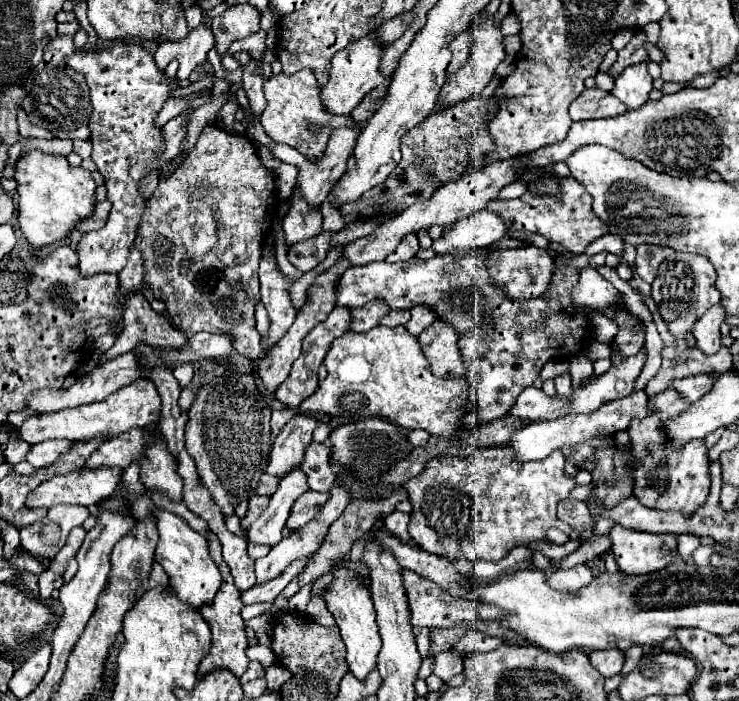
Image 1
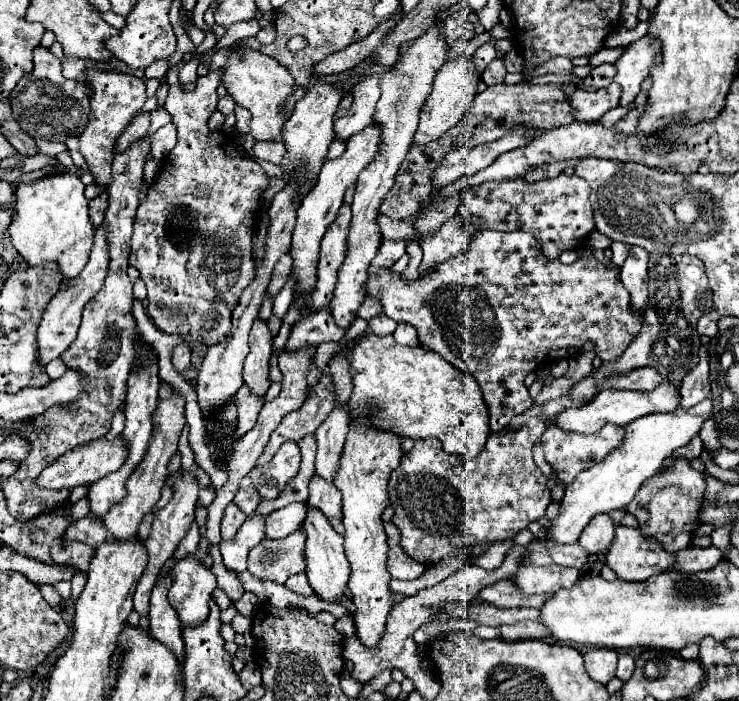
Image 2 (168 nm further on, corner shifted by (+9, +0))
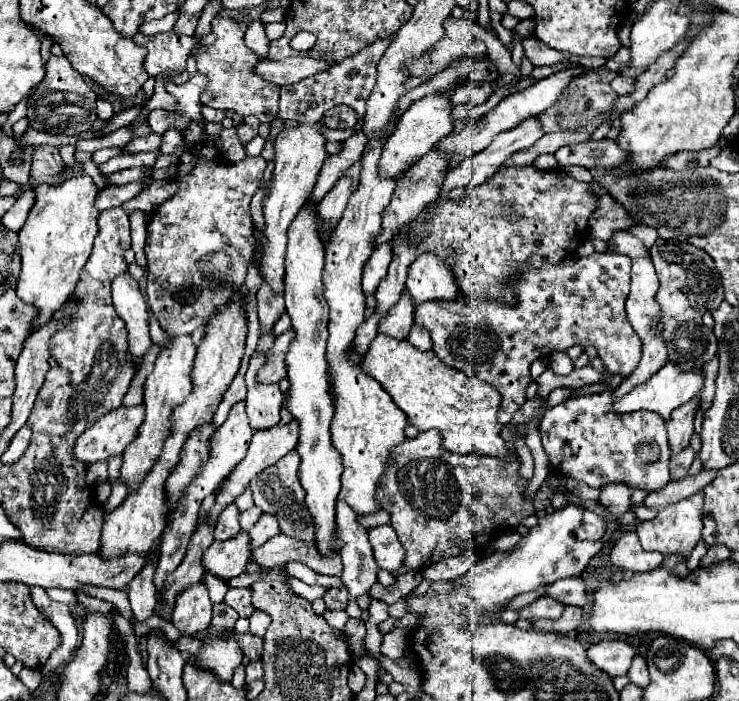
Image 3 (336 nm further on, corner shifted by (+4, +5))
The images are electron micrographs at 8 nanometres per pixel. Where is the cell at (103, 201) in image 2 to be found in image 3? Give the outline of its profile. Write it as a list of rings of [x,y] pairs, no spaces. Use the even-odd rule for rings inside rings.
[[[129,183],[129,185],[119,185],[119,187],[107,187],[97,195],[97,209],[105,211],[105,209],[113,209],[119,207],[123,201],[139,195],[143,191],[143,183]]]

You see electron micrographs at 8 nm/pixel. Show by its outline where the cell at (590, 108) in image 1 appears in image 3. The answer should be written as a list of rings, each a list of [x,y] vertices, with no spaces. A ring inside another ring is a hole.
[[[617,75],[613,81],[611,81],[611,87],[617,95],[629,95],[635,91],[635,79],[633,77],[621,77]]]

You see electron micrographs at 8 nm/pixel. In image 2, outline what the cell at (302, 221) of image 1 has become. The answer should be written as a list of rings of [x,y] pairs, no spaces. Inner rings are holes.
[[[288,250],[288,252],[276,262],[276,266],[274,266],[274,270],[272,270],[272,280],[270,280],[270,284],[268,284],[270,296],[276,296],[276,294],[280,292],[280,288],[284,286],[290,270],[292,270],[292,254],[290,254],[290,250]]]

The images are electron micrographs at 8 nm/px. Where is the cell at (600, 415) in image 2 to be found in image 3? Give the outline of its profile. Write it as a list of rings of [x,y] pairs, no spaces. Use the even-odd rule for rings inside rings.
[[[667,363],[661,371],[657,371],[649,381],[645,381],[643,385],[637,385],[631,393],[627,393],[625,397],[619,397],[613,403],[613,409],[617,413],[631,413],[631,411],[639,411],[639,409],[649,409],[659,413],[663,419],[669,419],[671,411],[677,409],[679,405],[691,401],[703,387],[703,371],[681,371],[675,363]]]

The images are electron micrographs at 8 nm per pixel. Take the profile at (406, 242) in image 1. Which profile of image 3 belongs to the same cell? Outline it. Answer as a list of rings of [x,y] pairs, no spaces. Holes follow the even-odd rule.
[[[383,243],[379,245],[373,255],[369,257],[369,261],[365,263],[365,271],[363,271],[363,293],[365,295],[371,295],[375,293],[377,285],[381,283],[381,279],[387,275],[387,267],[391,263],[391,245],[389,243]]]

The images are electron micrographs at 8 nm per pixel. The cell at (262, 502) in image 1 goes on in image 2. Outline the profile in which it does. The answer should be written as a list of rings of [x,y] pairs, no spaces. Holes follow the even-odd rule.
[[[234,502],[228,504],[222,518],[222,540],[232,540],[244,520],[246,520],[246,514]]]

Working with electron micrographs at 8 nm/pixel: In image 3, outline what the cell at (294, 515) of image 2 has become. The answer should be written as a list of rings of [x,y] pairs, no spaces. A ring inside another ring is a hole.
[[[263,513],[261,519],[249,529],[249,539],[251,539],[251,549],[261,547],[267,539],[271,539],[273,535],[279,533],[279,525],[277,519],[269,513]]]

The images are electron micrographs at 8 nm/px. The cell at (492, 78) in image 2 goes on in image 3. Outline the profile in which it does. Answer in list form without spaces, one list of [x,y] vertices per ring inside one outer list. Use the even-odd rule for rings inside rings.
[[[528,18],[521,20],[516,27],[514,28],[515,32],[519,35],[520,39],[523,40],[533,34],[535,27],[535,20],[534,18]],[[522,34],[527,34],[527,35],[522,35]]]

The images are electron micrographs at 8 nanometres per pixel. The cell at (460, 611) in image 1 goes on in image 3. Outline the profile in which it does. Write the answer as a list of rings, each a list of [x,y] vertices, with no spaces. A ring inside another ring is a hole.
[[[541,597],[537,601],[533,601],[531,605],[523,607],[519,611],[521,619],[559,619],[561,613],[565,611],[565,605],[553,597]]]

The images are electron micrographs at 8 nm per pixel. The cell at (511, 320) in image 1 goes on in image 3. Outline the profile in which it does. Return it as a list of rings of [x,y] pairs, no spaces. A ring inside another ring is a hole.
[[[593,253],[581,257],[575,265],[553,265],[541,269],[525,269],[517,285],[517,305],[501,305],[495,301],[473,301],[459,293],[455,301],[427,301],[415,311],[415,321],[431,333],[435,355],[453,369],[493,385],[501,395],[499,423],[507,425],[513,413],[525,403],[525,389],[531,383],[529,367],[535,359],[550,355],[555,350],[566,352],[574,345],[589,347],[593,345],[599,359],[609,373],[619,373],[623,377],[631,375],[641,359],[641,339],[633,331],[625,315],[625,299],[629,295],[629,271],[631,259],[617,253]]]

